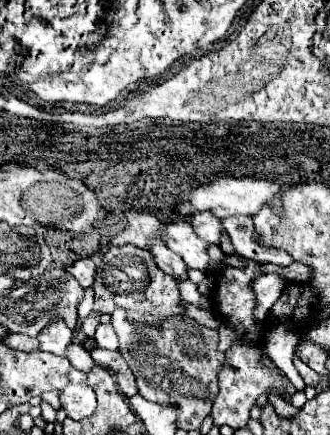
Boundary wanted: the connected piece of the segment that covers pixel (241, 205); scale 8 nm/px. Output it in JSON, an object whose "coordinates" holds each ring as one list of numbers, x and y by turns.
{"coordinates":[[238,177,238,179,216,179,210,185,200,185,196,189,192,189,190,193,190,203,192,207,196,207,198,211,210,209,216,217,226,219,232,215,250,215,254,217,264,205,268,205,274,213,282,215,282,187,280,183,274,181,266,181,266,179,252,179,252,177]]}

